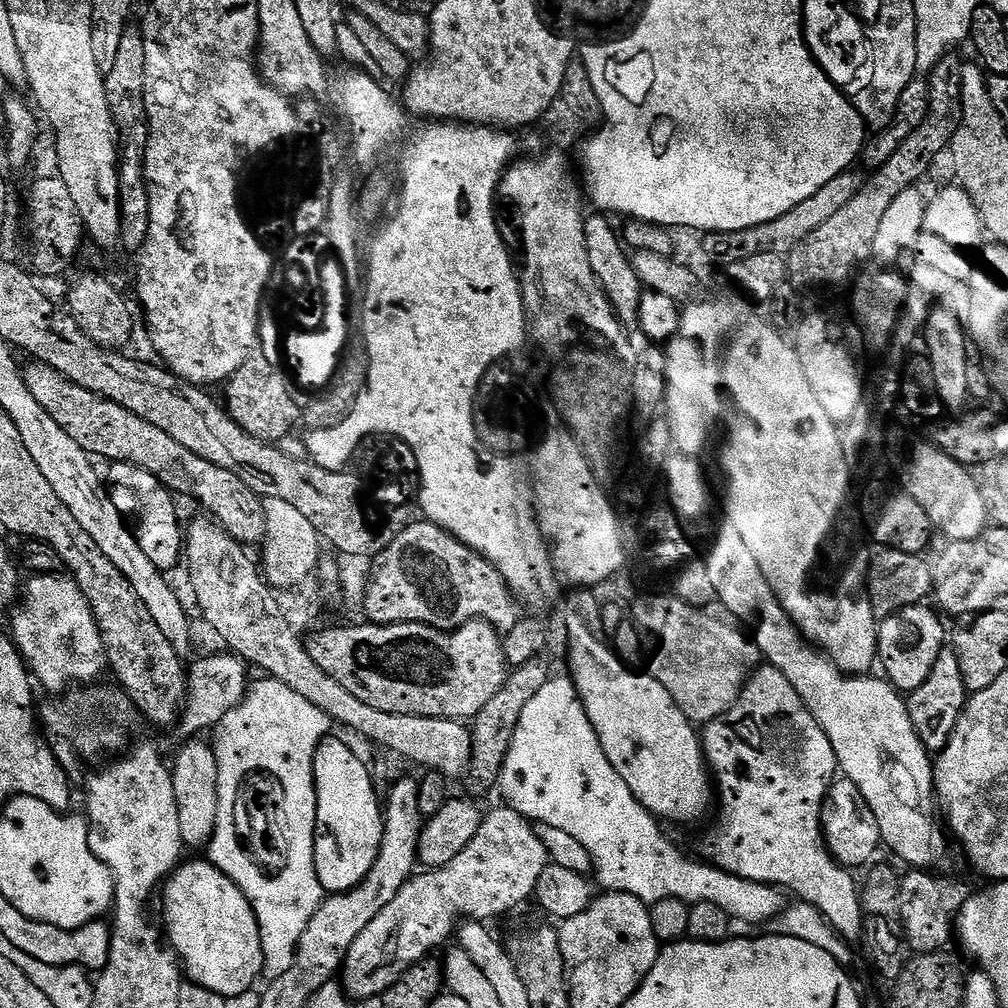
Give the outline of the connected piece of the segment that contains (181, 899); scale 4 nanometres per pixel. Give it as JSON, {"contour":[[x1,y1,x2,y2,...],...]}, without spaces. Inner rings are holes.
{"contour":[[207,859,192,860,181,863,176,871,164,881,162,885,162,896,164,892,164,924,166,929,166,940,173,952,176,953,179,963,182,965,183,971,186,973,187,979,191,983,202,986,206,990,214,990,214,994,225,998,233,998,232,996,240,996,243,992,248,992,256,984,256,979,260,980,263,973,263,948,262,938,259,934,259,924,256,921,255,912,252,909,252,903,246,898,246,894,242,894,242,890,238,890,238,886,226,874,222,874,222,870,218,870]]}

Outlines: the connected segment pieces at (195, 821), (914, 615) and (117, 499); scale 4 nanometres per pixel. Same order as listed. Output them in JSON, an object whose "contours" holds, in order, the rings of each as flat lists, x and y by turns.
{"contours":[[[192,738,180,748,176,761,171,761,170,771,174,782,174,798,178,802,178,822,182,830,185,849,207,849,216,829,218,818,218,762,211,743,203,744,200,738]],[[924,604,904,607,885,617,877,627,877,655,880,666,883,666,888,682,901,693,911,694,926,682,938,654,946,646,946,632,944,636,944,626,940,620,942,618,934,610,933,612]],[[113,463,111,465,112,468,108,472,106,472,106,487,108,489,108,494,111,496,112,501,114,502,114,506,118,506,118,510,122,515,124,515,125,520,130,522,130,527,133,532,136,534,136,541,138,542,138,546,142,546,142,551,145,552,146,558,150,558,150,562,154,562,154,566,158,566,162,570,169,570,168,568,172,568,175,566,176,563,181,563,182,560,182,553,185,551,186,548,186,536,185,533,182,531,182,524,180,528,180,516,176,513,176,504,174,501,173,493,169,492,167,488,164,487,163,482,161,482,158,478,154,478,154,474,150,474,146,470,142,470,138,466,134,466,133,464,117,464]]]}

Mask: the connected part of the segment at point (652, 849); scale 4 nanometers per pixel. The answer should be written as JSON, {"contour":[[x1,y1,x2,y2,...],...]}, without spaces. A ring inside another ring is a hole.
{"contour":[[553,675,542,686,542,690,526,703,522,716,518,718,508,753,504,756,504,765,498,777,499,788,504,795,503,803,525,816,529,822,554,826,557,830,571,834,577,842,582,842,592,859,595,883,599,887,601,884,600,888,605,893,634,895,649,906,662,902,662,898,678,898,690,906,714,902,714,906,722,906,722,910,726,910,733,921,740,923,741,920,744,924,767,925,786,907,785,893,781,889,771,884,759,884,731,876,729,872,699,859,691,860,664,837,660,829,661,821,637,802,634,794,630,794,630,786,622,782,618,770,610,766,610,758,606,758,594,726,590,726,590,718,582,706,578,690,567,675]]}

